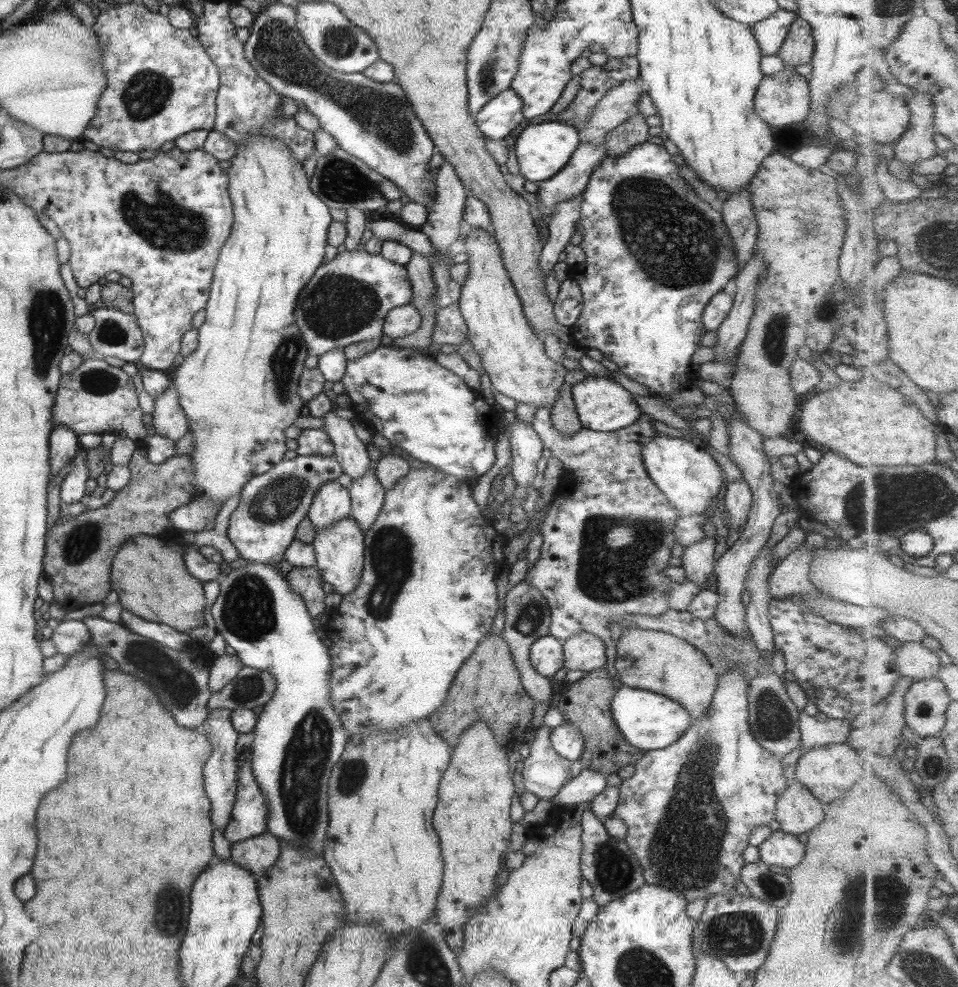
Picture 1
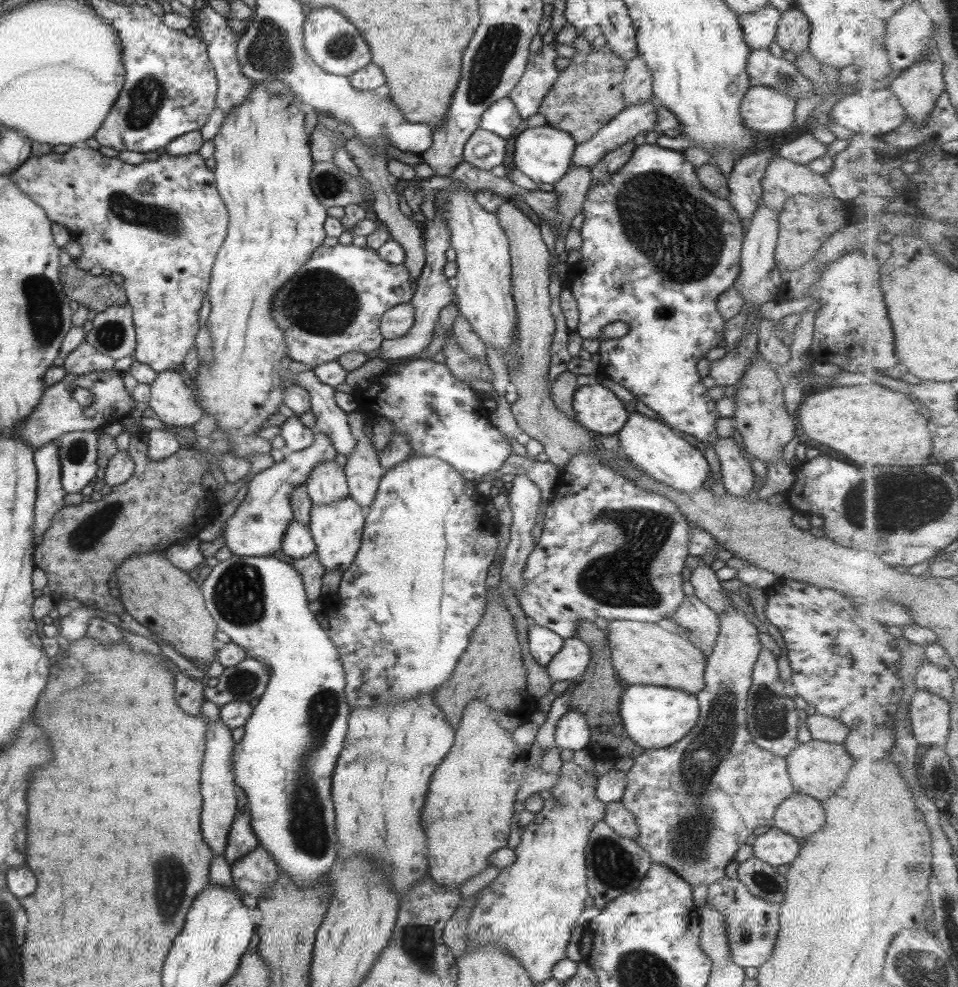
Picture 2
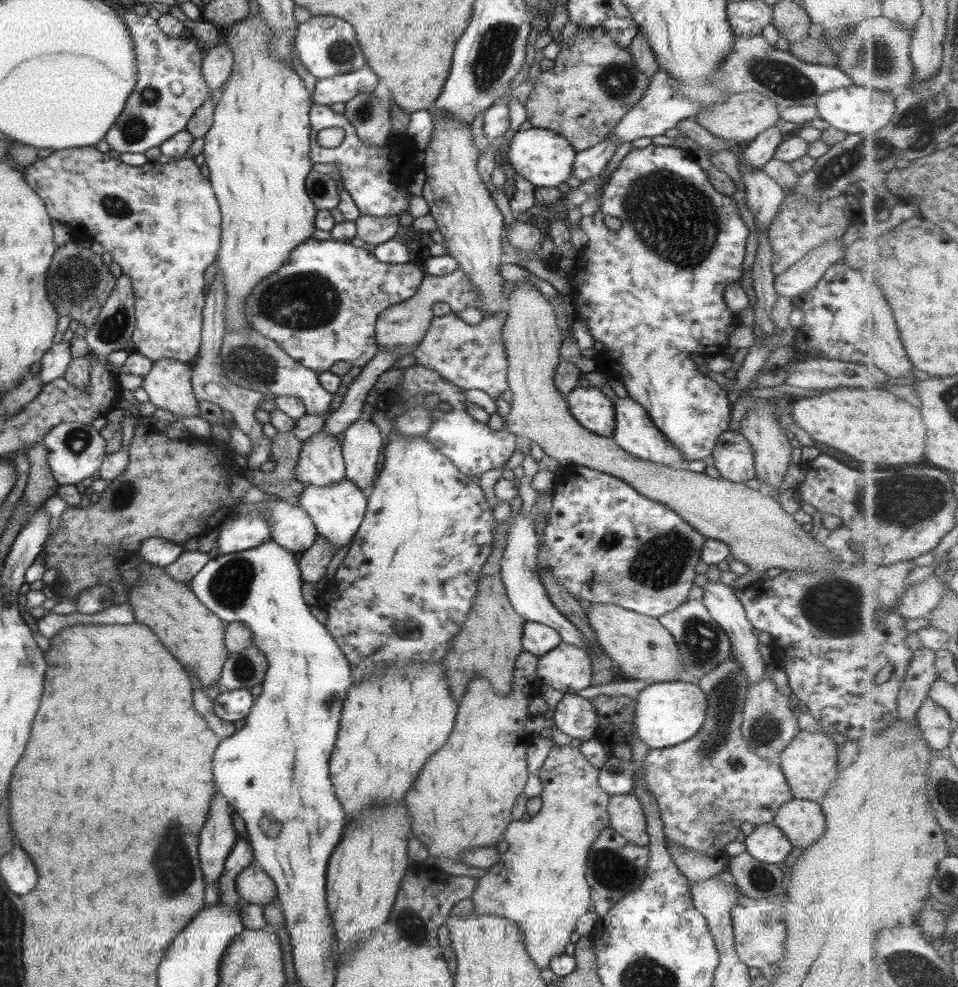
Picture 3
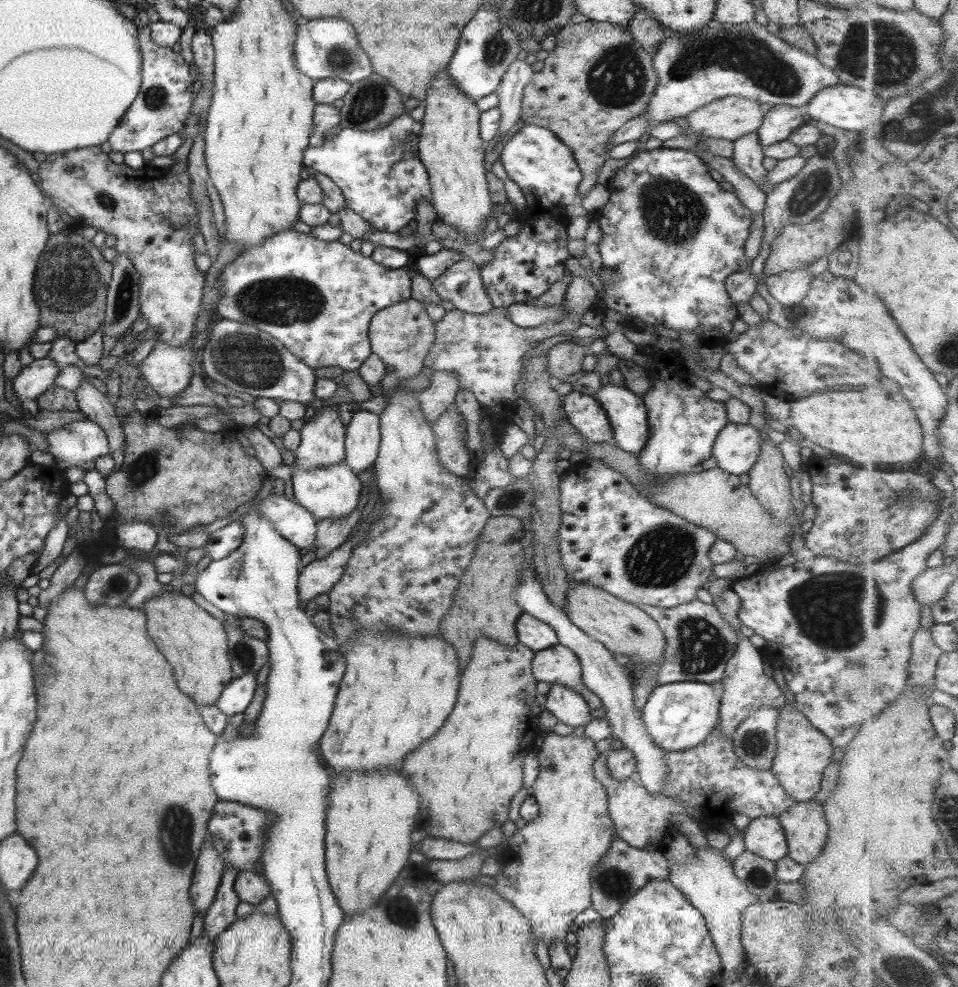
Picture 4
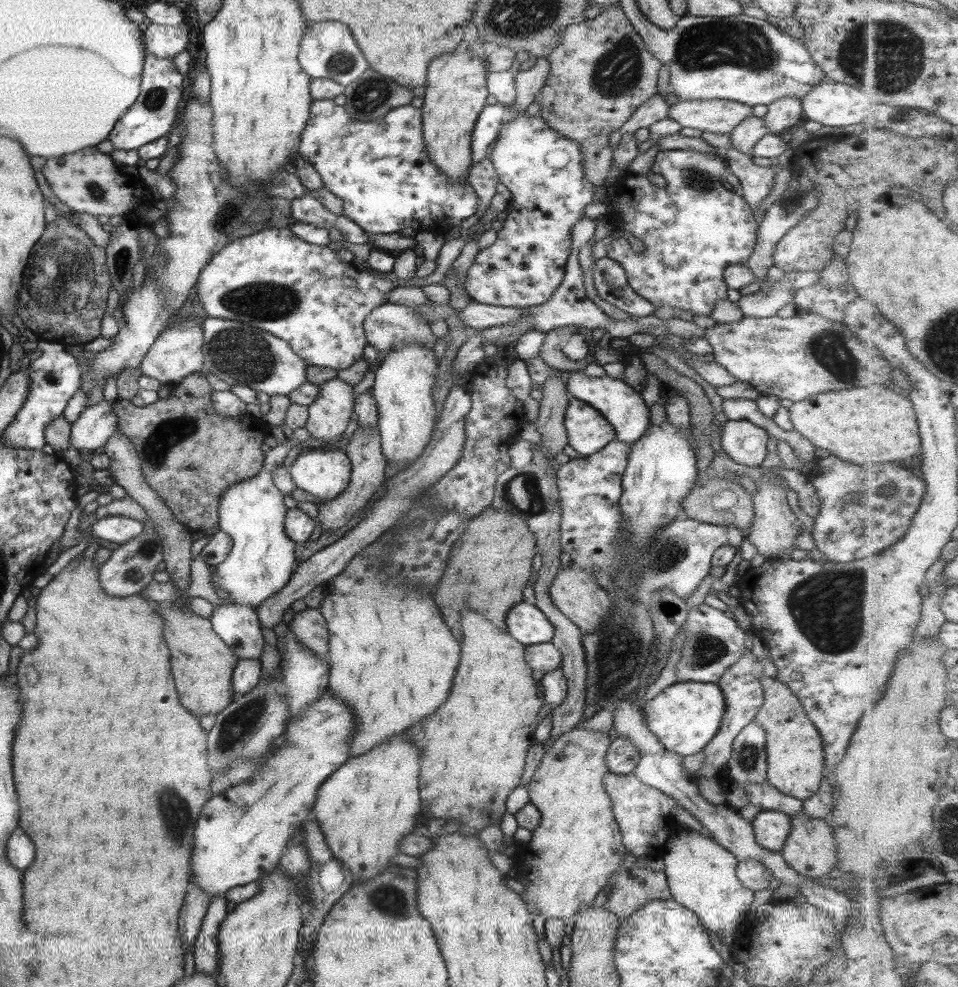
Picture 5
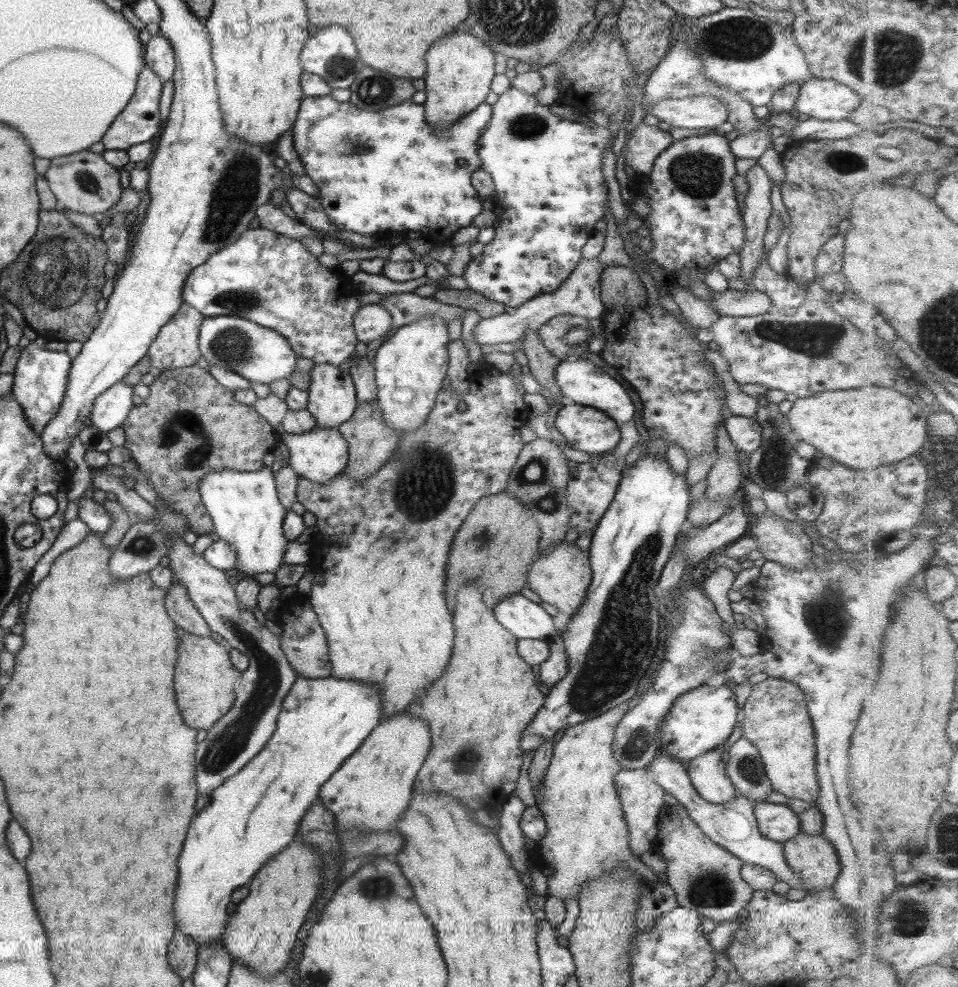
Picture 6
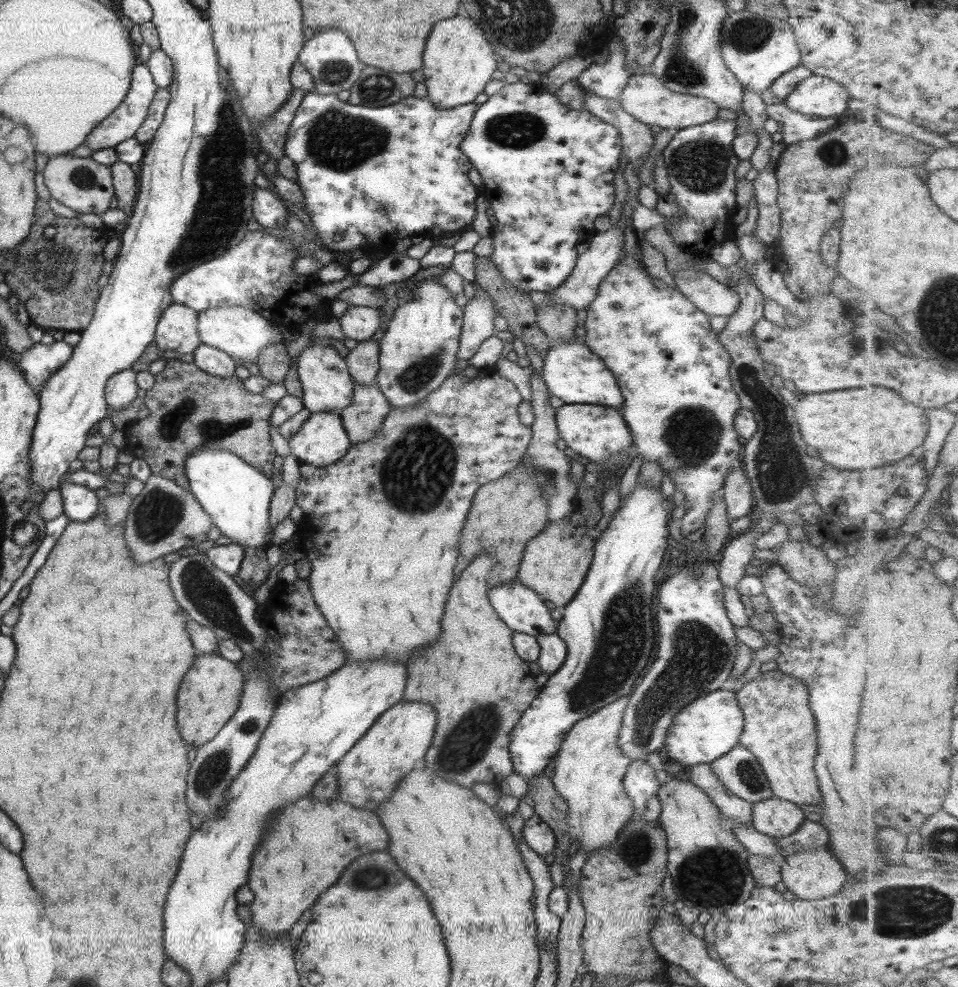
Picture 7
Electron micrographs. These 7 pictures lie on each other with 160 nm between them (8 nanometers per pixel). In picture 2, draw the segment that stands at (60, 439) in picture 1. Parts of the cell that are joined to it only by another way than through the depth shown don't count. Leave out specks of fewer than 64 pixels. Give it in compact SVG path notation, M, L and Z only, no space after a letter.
M54 441L41 445L33 451L33 465L37 474L37 496L33 504L32 544L37 546L51 525L53 515L64 505L64 495L60 484L61 467L59 467L58 448Z

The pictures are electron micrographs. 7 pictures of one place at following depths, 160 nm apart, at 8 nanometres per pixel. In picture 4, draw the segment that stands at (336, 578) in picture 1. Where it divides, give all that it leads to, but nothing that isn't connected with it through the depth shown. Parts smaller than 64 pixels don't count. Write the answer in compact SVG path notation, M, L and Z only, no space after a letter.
M345 461L333 466L311 467L307 472L292 470L290 481L293 485L295 504L310 512L315 521L336 519L350 513L357 506L361 494L361 483Z

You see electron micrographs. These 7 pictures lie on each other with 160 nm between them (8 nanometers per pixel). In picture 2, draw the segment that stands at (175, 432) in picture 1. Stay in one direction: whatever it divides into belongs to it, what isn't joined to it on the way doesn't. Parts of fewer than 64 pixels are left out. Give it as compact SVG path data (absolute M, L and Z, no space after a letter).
M164 370L156 373L155 378L151 381L149 386L149 401L147 402L148 407L154 412L154 417L159 419L165 424L171 426L190 426L192 427L195 422L201 420L203 416L202 408L195 402L195 397L187 385L183 383L183 378L179 373L179 370Z

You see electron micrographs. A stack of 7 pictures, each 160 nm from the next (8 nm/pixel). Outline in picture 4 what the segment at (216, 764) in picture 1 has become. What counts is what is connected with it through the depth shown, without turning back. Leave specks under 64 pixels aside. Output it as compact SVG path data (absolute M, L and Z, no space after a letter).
M206 838L200 846L191 886L189 886L188 890L194 917L204 914L213 902L216 888L219 886L224 871L222 860L218 857L210 840Z

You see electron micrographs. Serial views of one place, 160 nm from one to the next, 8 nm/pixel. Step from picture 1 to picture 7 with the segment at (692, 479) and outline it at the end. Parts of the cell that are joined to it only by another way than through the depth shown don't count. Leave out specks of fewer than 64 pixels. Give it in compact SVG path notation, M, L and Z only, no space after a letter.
M561 343L549 347L542 358L542 381L546 389L564 404L596 404L617 408L623 402L611 371L581 343Z

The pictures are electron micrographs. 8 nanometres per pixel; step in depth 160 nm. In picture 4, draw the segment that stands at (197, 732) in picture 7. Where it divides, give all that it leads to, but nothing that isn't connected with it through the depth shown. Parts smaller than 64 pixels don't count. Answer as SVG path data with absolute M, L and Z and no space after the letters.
M173 590L147 599L140 611L146 616L147 634L171 665L177 688L198 708L215 704L223 688L233 679L221 621L211 617L191 598Z

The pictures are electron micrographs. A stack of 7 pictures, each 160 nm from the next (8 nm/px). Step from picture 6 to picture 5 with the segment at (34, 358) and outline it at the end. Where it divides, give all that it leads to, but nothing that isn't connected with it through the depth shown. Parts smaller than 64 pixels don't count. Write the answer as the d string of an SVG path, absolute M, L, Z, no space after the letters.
M38 340L37 347L42 353L28 364L26 397L1 435L6 447L23 447L31 450L43 448L46 443L44 439L46 426L62 414L67 401L80 385L79 365L75 358L64 350L63 345Z

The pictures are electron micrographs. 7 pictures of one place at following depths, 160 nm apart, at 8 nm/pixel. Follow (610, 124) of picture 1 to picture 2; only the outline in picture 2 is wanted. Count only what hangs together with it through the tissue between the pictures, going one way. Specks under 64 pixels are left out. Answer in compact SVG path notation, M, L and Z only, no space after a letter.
M639 55L626 62L620 87L623 93L624 108L629 105L645 103L644 100L652 96L651 73Z

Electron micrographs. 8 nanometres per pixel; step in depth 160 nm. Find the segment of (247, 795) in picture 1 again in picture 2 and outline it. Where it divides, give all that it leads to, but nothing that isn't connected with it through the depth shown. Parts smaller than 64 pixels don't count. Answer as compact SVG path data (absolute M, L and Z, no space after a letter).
M244 807L241 812L236 813L234 821L231 823L224 850L224 861L231 867L257 847L258 842L251 830L249 815Z

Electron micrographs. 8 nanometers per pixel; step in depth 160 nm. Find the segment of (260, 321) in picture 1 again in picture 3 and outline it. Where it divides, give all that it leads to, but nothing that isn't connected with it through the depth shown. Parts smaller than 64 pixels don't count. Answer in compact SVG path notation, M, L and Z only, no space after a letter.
M259 13L221 29L220 43L231 51L233 66L222 84L221 95L213 107L213 124L202 138L204 162L209 172L208 181L220 208L220 242L214 267L223 275L225 301L225 331L246 333L251 329L243 314L243 299L252 286L265 278L283 262L288 252L311 237L313 217L317 212L305 190L304 178L311 172L309 158L308 112L312 102L303 81L291 68L269 52L271 30Z

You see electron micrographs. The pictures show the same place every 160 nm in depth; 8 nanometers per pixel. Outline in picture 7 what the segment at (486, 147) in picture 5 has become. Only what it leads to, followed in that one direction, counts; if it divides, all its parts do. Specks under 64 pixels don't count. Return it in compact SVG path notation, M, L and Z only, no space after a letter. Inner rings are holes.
M315 91L304 94L297 110L294 112L294 118L287 130L284 150L285 155L289 160L293 161L295 166L294 183L300 188L302 194L302 205L300 206L303 214L309 216L309 222L315 230L317 230L317 243L328 249L330 252L339 251L345 252L355 250L355 248L363 248L363 246L383 246L383 244L391 244L391 242L427 233L433 240L442 238L444 235L452 235L459 233L471 225L471 221L475 216L474 200L479 195L479 191L467 178L467 172L472 164L461 154L459 143L465 134L467 128L471 124L471 118L475 114L477 105L473 102L454 106L448 109L438 109L425 96L421 98L413 95L407 98L401 98L399 102L391 104L391 106L353 106L347 101L343 102L337 99L333 94L317 94ZM339 234L341 240L333 242L333 235Z

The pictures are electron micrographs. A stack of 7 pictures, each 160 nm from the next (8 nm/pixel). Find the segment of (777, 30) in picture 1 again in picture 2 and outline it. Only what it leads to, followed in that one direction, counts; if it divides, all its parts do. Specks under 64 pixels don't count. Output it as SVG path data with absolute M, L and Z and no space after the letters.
M770 5L759 8L753 14L741 14L737 21L741 26L743 40L750 50L768 49L769 43L773 40L777 30L781 14L775 11Z

